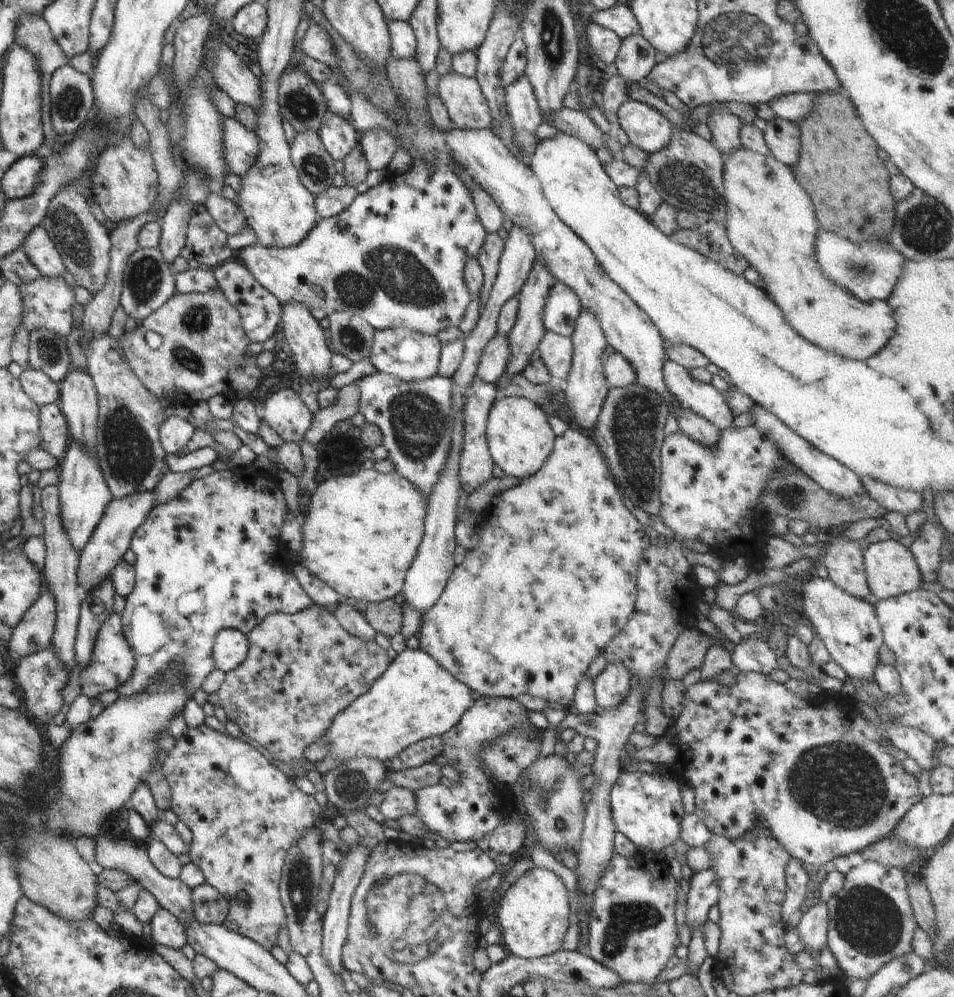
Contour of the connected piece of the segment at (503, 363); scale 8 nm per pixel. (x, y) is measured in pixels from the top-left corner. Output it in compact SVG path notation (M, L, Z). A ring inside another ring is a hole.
M500 333L494 335L480 355L476 375L487 383L496 384L507 370L510 358L509 346L509 338L506 335Z

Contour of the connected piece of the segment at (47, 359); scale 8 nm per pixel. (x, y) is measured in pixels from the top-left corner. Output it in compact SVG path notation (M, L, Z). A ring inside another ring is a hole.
M47 328L29 332L29 366L60 383L72 369L65 339Z

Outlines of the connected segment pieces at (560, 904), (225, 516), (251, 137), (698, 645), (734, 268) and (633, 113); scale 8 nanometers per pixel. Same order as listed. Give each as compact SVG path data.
M540 867L527 870L496 903L495 925L501 931L501 943L512 955L537 959L562 949L562 940L570 926L570 904L564 882L554 872Z
M232 467L223 471L215 471L213 474L205 476L201 479L192 481L182 492L179 497L168 500L167 503L156 505L146 516L146 520L136 529L132 537L130 548L136 554L137 561L133 566L135 568L135 585L134 590L125 598L126 604L121 615L122 632L126 642L136 654L136 664L132 676L117 688L119 697L131 697L141 693L150 682L164 679L169 676L169 668L172 667L179 672L181 678L179 683L185 686L185 689L191 694L204 687L205 678L215 669L212 658L212 647L215 636L222 629L236 629L247 635L261 620L266 616L274 613L284 613L293 615L298 611L313 606L313 600L302 589L302 586L293 575L292 558L288 553L285 544L281 539L281 528L284 522L284 513L287 511L286 500L278 482L270 476L267 480L267 488L260 488L259 480L256 480L256 474L241 476L234 474Z
M234 117L223 118L223 156L230 172L244 176L259 151L258 135Z
M692 628L682 631L667 656L668 678L682 679L690 670L701 668L710 645L706 633Z
M705 221L693 231L678 228L671 239L711 258L734 274L742 275L749 267L748 261L736 252L728 240L726 228L719 222Z
M632 98L620 106L617 117L630 142L648 154L667 147L676 130L661 112Z

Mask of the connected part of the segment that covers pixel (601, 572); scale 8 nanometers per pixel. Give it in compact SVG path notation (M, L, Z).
M571 425L562 436L556 437L552 452L540 471L525 478L515 487L500 491L490 500L483 527L479 532L478 546L466 552L461 564L455 565L444 592L436 604L422 614L417 634L420 641L419 649L429 654L456 680L484 697L515 699L518 695L529 694L546 702L558 702L572 709L578 681L588 672L592 659L603 653L606 645L625 627L625 622L634 610L639 562L644 551L652 544L643 525L624 506L623 497L623 492L615 483L603 454L590 434Z

